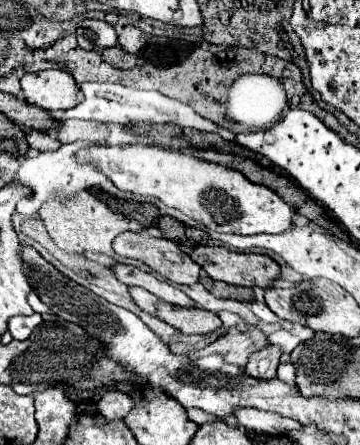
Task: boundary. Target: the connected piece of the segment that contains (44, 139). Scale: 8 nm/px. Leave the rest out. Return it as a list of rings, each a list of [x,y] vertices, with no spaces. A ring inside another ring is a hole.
[[[27,130],[27,142],[31,148],[39,150],[39,152],[49,152],[49,150],[57,150],[61,146],[61,142],[57,138],[51,138],[45,132],[39,130]]]

